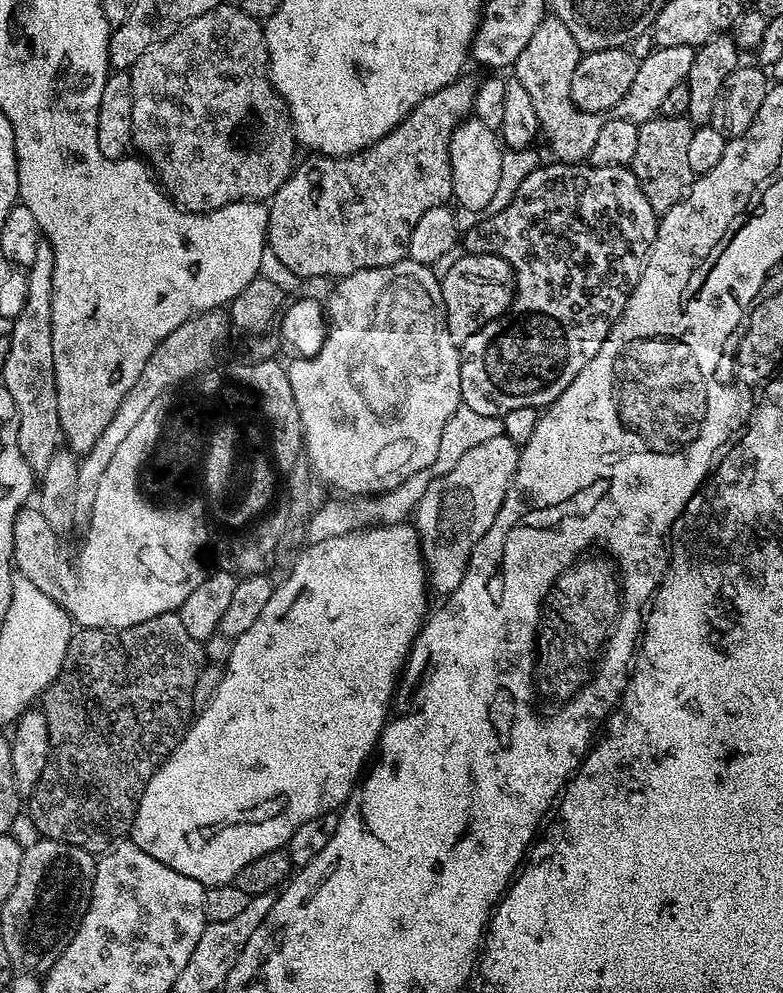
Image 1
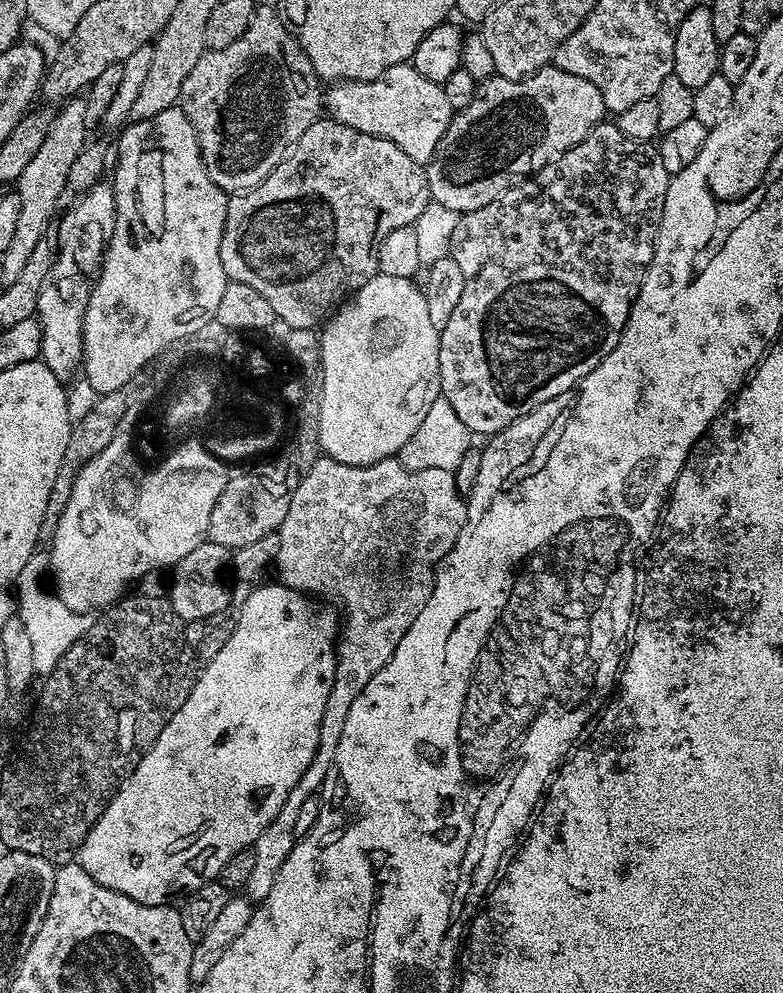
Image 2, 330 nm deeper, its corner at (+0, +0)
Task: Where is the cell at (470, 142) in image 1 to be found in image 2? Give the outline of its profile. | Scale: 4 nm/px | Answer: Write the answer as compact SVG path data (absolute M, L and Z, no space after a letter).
M411 63L390 66L373 80L341 80L333 83L326 92L326 112L339 124L374 134L402 146L414 162L427 165L436 152L442 134L450 126L454 109L446 98L443 87L430 78L422 78Z

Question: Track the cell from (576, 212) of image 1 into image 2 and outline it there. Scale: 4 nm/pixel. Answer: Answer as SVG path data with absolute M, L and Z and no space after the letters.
M601 122L588 137L578 142L578 146L566 150L566 154L529 176L516 188L506 190L494 202L478 210L461 215L458 227L454 229L454 238L450 238L450 255L454 262L458 262L462 278L466 278L466 286L462 288L462 299L458 301L450 322L440 329L438 366L442 399L454 406L458 418L466 422L469 433L481 432L484 438L495 436L518 418L550 402L550 398L558 398L558 394L570 390L582 378L586 378L586 374L590 374L590 370L594 370L594 366L598 366L598 362L602 362L602 358L606 358L614 346L618 346L632 303L640 293L644 274L652 261L669 179L655 143L634 142L634 138L626 138L626 134L618 130L615 122Z

